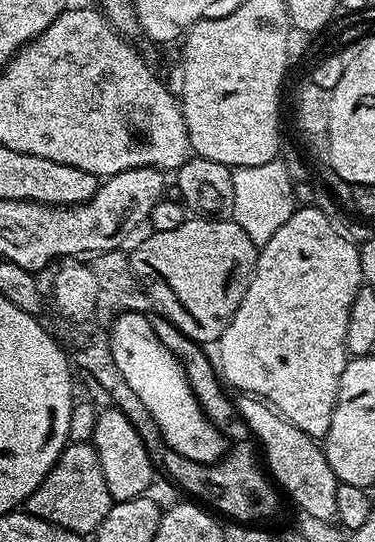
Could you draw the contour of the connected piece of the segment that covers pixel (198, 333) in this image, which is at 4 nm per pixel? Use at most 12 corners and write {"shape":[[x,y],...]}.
{"shape":[[189,216],[128,251],[179,332],[216,343],[257,272],[225,216]]}

